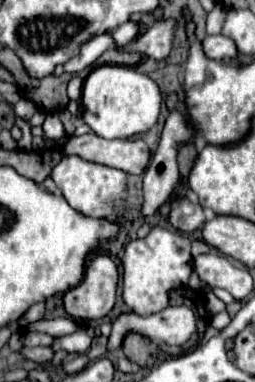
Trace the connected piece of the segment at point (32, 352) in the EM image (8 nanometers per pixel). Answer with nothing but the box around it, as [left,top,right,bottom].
[21,347,53,363]

